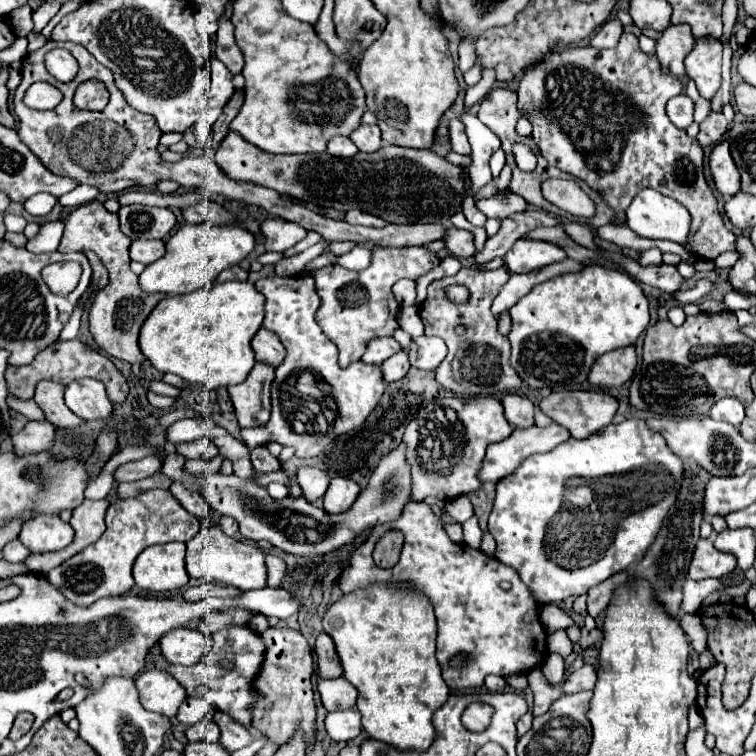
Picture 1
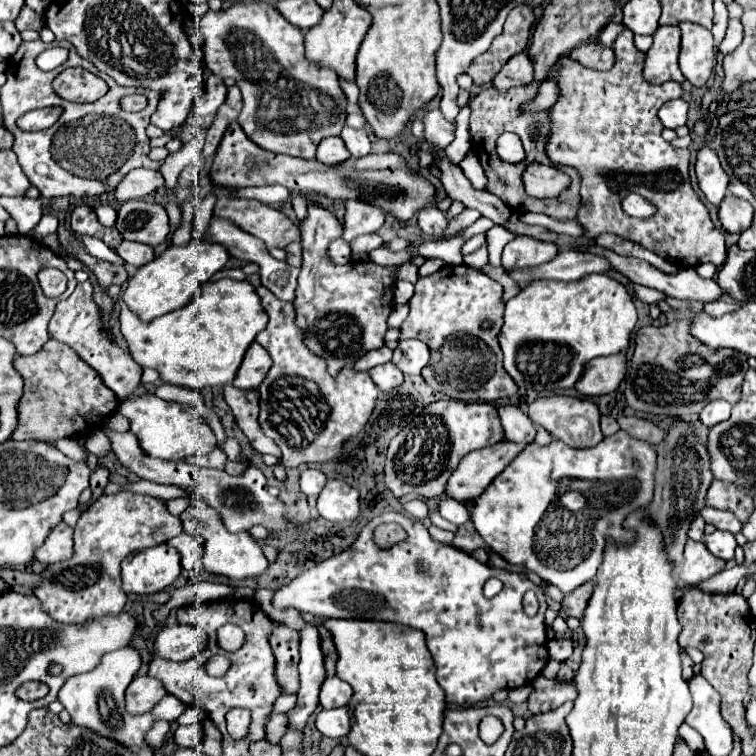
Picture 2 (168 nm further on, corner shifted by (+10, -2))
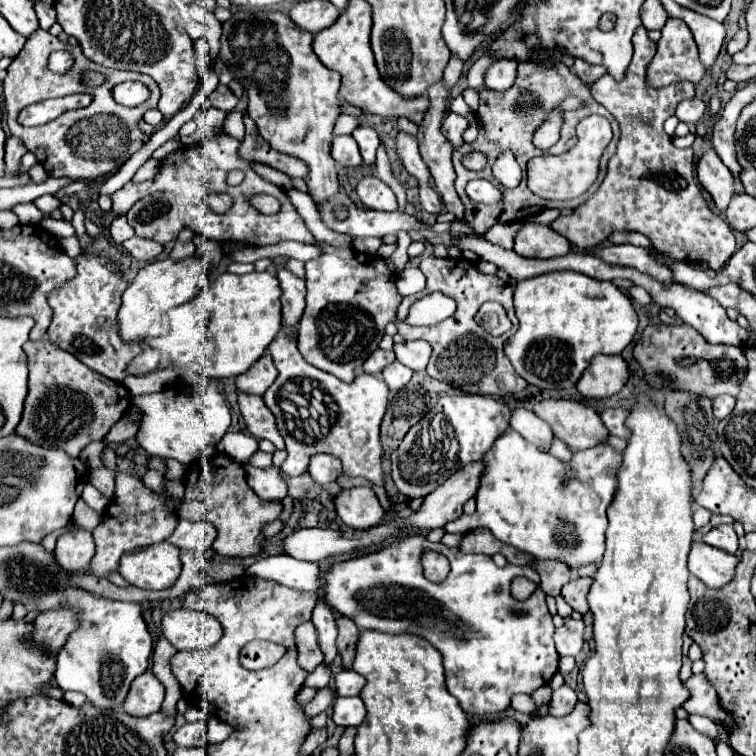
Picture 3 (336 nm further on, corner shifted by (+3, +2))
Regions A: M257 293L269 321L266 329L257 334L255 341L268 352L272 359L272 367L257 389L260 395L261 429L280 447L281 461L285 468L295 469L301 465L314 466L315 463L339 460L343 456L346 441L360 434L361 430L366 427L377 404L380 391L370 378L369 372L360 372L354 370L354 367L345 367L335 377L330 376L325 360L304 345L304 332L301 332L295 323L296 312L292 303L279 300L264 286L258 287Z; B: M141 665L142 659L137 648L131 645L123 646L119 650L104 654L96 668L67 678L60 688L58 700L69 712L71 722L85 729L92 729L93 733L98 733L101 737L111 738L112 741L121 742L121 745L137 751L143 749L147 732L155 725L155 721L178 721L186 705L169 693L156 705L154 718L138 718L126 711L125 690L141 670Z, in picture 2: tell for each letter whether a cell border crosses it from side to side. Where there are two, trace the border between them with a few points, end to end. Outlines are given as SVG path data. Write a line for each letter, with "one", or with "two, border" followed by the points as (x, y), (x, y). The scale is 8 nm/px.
A: one
B: one

